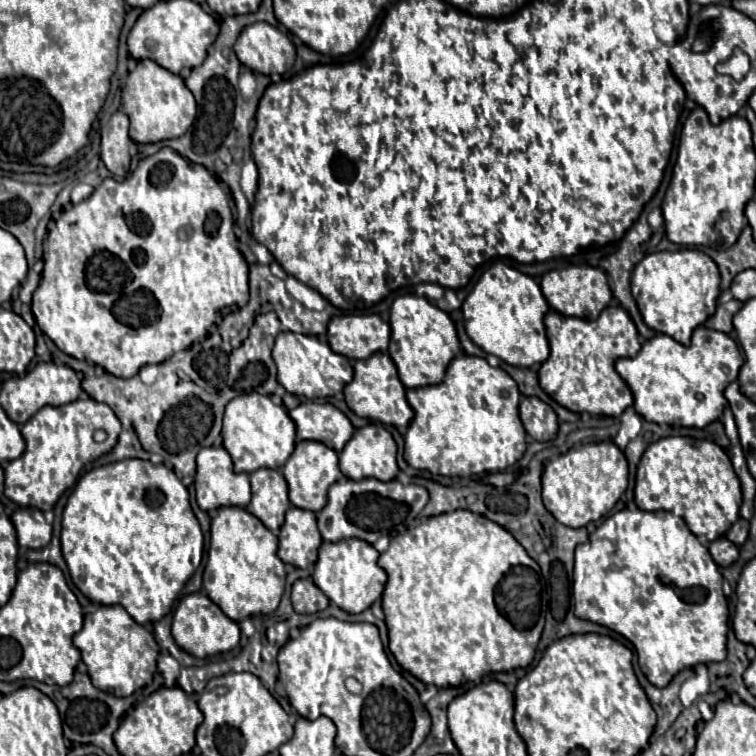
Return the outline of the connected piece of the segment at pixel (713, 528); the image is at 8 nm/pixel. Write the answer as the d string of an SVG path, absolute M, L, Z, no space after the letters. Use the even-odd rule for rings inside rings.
M665 437L645 449L637 467L634 503L624 509L643 509L649 513L669 511L685 519L693 535L703 537L703 541L713 541L723 537L739 519L741 502L739 479L729 455L719 445L707 439Z

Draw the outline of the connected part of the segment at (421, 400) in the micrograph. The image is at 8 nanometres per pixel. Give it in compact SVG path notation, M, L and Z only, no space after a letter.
M455 357L443 383L407 389L407 401L415 417L405 433L405 461L443 477L471 477L503 471L517 463L527 445L527 433L519 419L521 393L517 383L483 357Z

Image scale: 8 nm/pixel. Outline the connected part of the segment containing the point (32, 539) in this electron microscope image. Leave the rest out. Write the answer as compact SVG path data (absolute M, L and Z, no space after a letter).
M19 509L11 517L17 529L17 541L29 549L41 549L49 545L51 525L45 521L39 509Z

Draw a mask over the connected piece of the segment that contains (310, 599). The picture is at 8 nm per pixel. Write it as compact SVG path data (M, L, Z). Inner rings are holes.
M299 579L293 583L291 603L297 613L317 613L327 609L329 599L319 591L319 587L311 579Z

